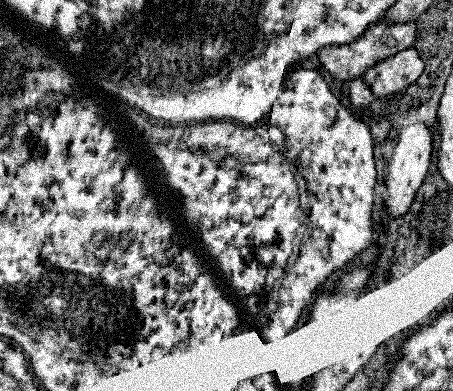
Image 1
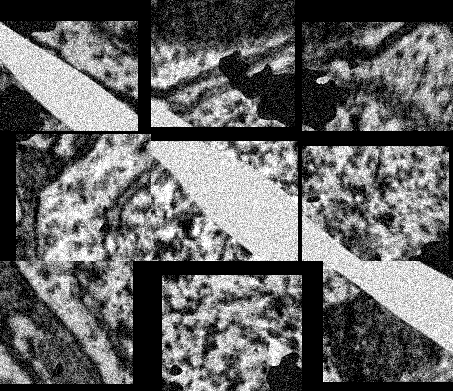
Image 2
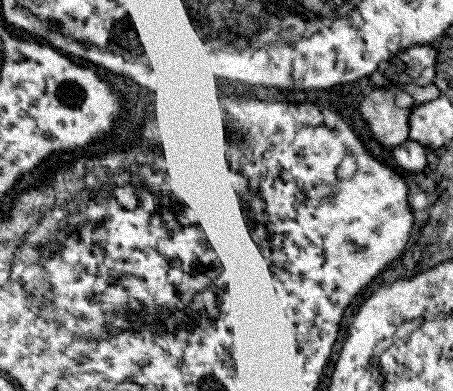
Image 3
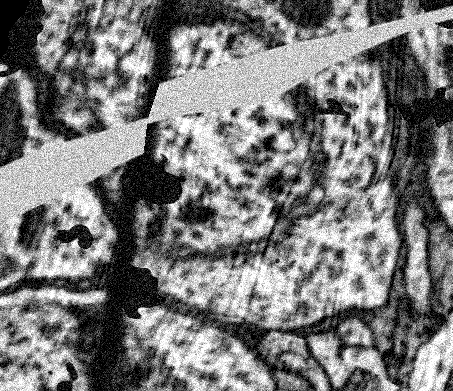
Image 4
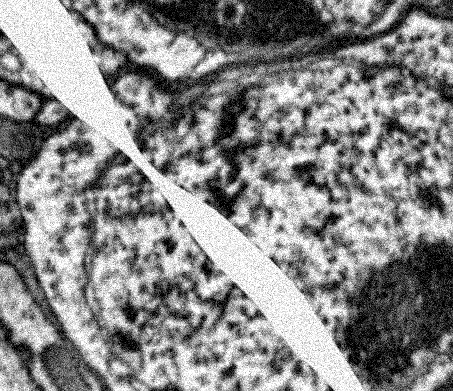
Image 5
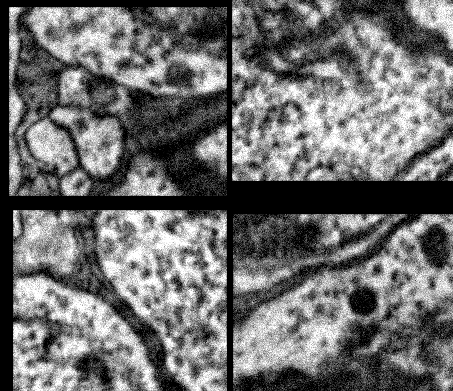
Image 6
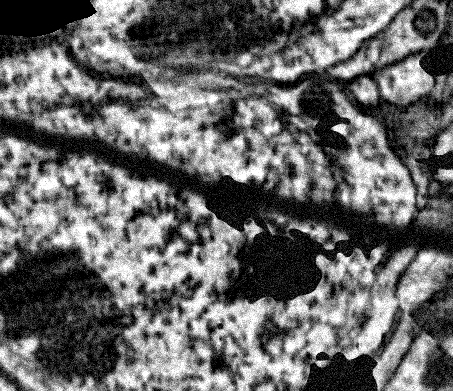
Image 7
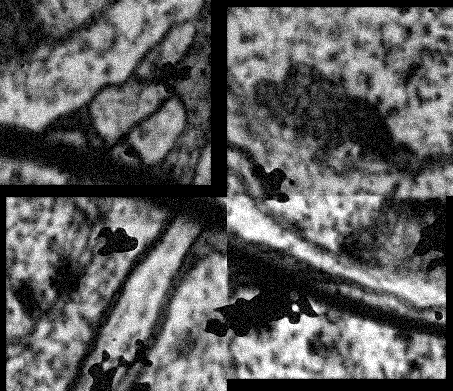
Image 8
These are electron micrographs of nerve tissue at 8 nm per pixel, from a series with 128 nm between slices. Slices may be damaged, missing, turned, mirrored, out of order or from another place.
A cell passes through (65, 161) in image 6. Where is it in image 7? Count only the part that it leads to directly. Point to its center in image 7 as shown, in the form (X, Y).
(415, 77)

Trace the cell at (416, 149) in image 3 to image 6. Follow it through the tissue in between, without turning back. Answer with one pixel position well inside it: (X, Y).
(74, 187)

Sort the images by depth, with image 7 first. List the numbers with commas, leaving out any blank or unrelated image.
7, 5, 2, 1, 8, 4, 3, 6

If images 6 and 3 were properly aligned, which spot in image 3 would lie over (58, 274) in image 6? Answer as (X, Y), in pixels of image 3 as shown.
(433, 251)

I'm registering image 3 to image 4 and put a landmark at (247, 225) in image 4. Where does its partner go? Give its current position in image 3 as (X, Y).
(256, 200)

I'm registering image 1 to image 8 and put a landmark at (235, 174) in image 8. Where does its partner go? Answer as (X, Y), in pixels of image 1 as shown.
(1, 358)

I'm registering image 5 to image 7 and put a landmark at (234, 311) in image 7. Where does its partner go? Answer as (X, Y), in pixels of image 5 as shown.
(216, 325)

